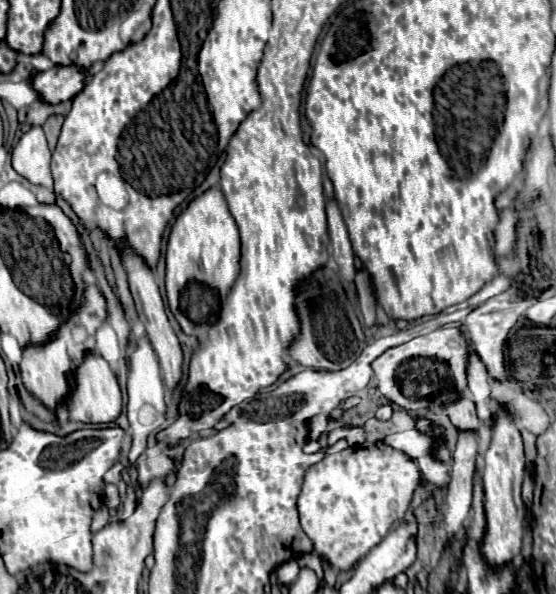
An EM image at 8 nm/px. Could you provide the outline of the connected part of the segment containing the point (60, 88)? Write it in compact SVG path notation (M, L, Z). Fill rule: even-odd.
M53 66L47 72L35 74L31 86L47 104L59 104L81 92L83 78L85 72L77 66Z

